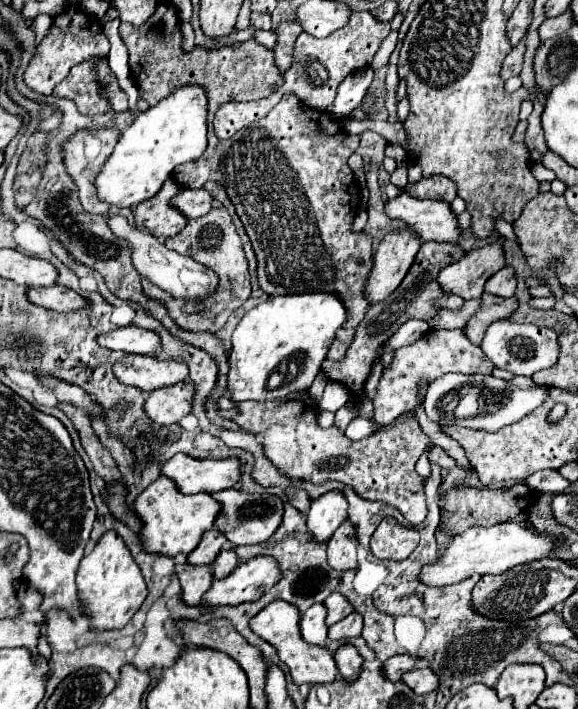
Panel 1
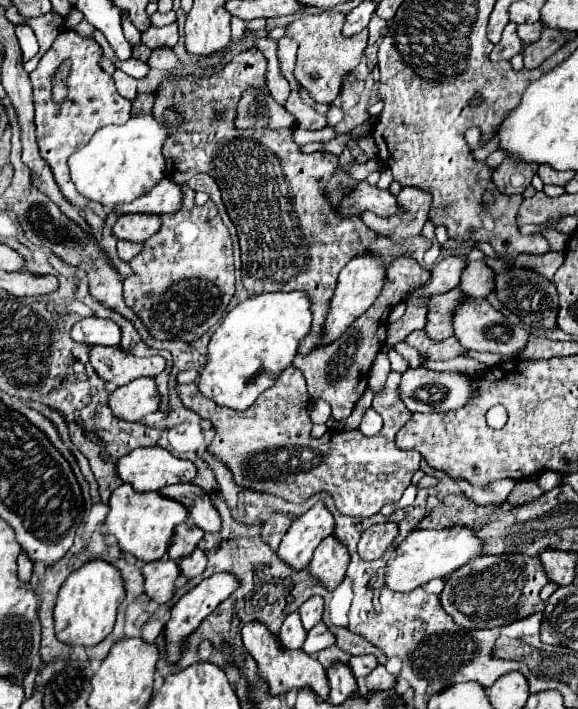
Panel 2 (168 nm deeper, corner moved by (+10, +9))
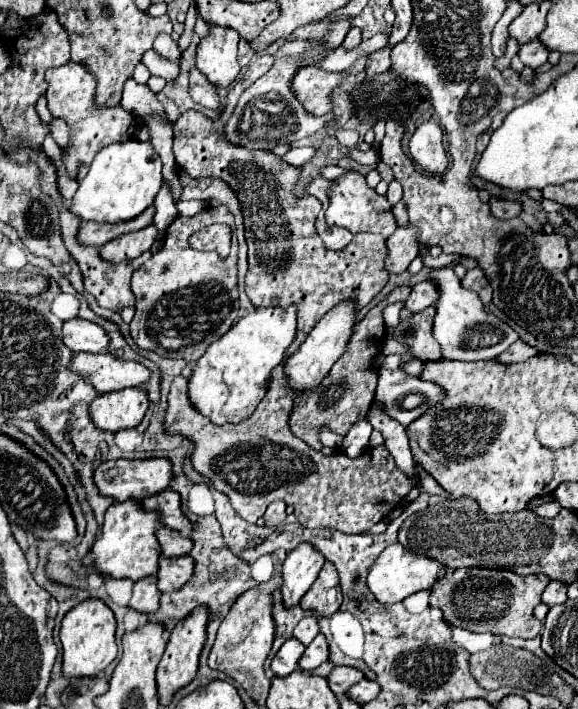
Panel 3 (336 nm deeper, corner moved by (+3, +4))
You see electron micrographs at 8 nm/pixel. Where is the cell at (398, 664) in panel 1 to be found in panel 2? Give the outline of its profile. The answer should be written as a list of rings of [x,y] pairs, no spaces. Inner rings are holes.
[[[365,654],[365,656],[355,656],[355,658],[349,660],[349,666],[351,666],[355,678],[359,678],[359,676],[369,676],[369,672],[371,672],[377,664],[379,664],[377,656],[369,656],[369,654]]]

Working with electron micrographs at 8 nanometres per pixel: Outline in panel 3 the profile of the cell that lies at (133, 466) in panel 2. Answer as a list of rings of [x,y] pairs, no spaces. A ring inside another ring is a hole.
[[[112,459],[100,463],[92,477],[98,493],[104,497],[112,497],[114,501],[128,501],[128,499],[140,501],[168,489],[168,483],[172,479],[172,463],[168,459],[144,459],[144,461]]]

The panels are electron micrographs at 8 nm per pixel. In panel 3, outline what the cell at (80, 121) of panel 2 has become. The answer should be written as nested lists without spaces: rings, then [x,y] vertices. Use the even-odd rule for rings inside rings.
[[[70,61],[62,67],[56,69],[48,69],[46,73],[46,81],[48,81],[48,91],[46,91],[46,99],[48,99],[48,109],[54,117],[66,119],[66,123],[72,129],[72,147],[62,151],[62,159],[66,163],[66,169],[70,173],[70,177],[76,177],[76,169],[82,163],[90,163],[92,157],[96,157],[96,153],[104,147],[104,145],[112,145],[112,143],[120,143],[120,141],[128,141],[136,135],[136,119],[134,115],[126,113],[120,105],[116,107],[98,107],[94,103],[94,91],[96,91],[96,77],[88,73],[86,67]]]

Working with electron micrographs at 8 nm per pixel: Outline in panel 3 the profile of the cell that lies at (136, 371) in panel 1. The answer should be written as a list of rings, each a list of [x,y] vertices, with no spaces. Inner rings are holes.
[[[76,353],[68,369],[84,377],[98,393],[136,387],[150,379],[150,371],[142,363],[122,361],[110,353]]]

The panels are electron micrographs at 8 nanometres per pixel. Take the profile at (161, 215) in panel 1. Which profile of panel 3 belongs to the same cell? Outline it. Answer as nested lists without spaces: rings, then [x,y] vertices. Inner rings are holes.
[[[148,225],[134,233],[120,235],[100,247],[100,257],[112,265],[122,261],[132,261],[152,247],[152,243],[156,241],[156,235],[158,235],[158,229],[154,225]]]

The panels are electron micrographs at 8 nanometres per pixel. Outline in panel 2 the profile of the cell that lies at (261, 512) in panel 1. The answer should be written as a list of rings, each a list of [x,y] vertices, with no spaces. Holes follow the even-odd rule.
[[[173,484],[159,490],[163,496],[169,496],[173,500],[183,502],[191,510],[191,520],[205,532],[219,532],[221,530],[221,516],[219,510],[213,504],[213,498],[209,492],[195,484]]]

